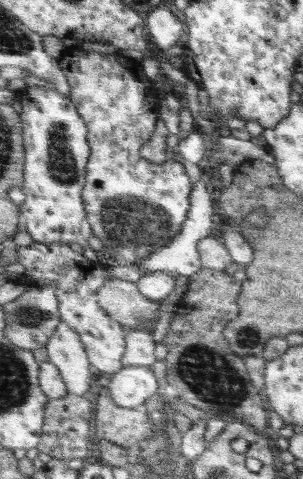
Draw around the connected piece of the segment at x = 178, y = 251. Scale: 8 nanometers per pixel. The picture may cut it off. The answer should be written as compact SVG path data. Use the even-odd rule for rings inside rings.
M202 179L196 180L192 192L191 213L189 214L189 218L185 220L185 224L179 234L166 244L166 246L155 250L155 252L145 256L142 260L137 260L137 262L123 261L122 265L134 266L135 268L141 269L144 273L158 271L161 273L170 273L174 276L186 276L188 278L196 273L202 272L203 268L197 246L200 240L211 234L211 229L218 221L212 213L212 200L209 195L206 191L204 181L202 181Z

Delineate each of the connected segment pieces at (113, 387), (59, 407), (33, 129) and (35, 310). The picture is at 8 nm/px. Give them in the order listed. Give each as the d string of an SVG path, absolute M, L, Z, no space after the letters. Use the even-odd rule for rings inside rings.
M126 366L114 373L108 386L110 396L121 408L142 408L158 392L158 380L144 366Z
M65 395L49 402L45 408L44 430L41 432L41 440L37 445L39 452L45 452L55 459L66 461L73 458L86 458L91 450L91 444L95 441L90 437L90 418L94 404L84 396Z
M32 86L26 88L26 98L22 102L22 124L25 125L26 170L22 190L25 194L24 202L19 206L26 224L26 232L33 242L52 244L62 242L73 245L82 254L90 259L96 259L96 251L88 246L88 238L94 236L90 223L86 218L87 212L82 204L82 191L85 185L86 164L92 154L92 146L88 144L87 126L78 114L77 105L56 92L53 88Z
M51 282L48 286L36 287L31 285L31 289L27 290L15 300L5 303L5 335L9 337L9 341L16 346L23 349L33 349L45 346L50 340L51 334L58 328L58 324L61 323L60 308L57 296L55 295L55 288L57 282Z

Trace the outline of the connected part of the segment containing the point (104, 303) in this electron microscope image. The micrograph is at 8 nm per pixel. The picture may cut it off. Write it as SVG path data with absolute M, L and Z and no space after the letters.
M115 277L105 280L104 286L98 288L96 298L108 316L130 330L149 322L160 310L160 301L146 298L132 281Z

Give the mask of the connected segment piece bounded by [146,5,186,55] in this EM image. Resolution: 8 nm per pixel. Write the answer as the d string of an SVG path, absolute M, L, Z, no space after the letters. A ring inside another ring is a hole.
M158 5L158 8L153 8L153 12L146 17L146 26L150 30L151 40L162 50L163 55L166 49L175 44L184 34L184 28L186 28L167 5Z

